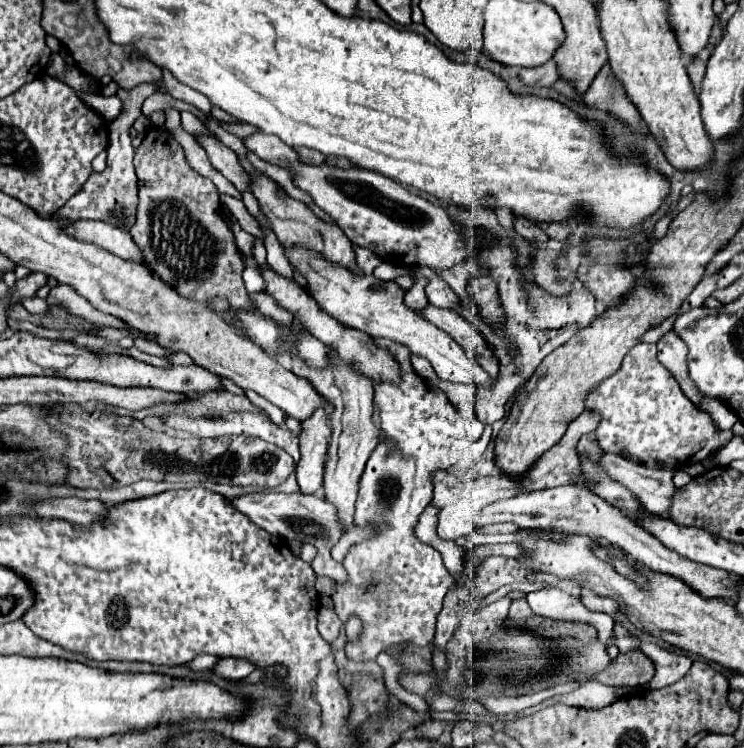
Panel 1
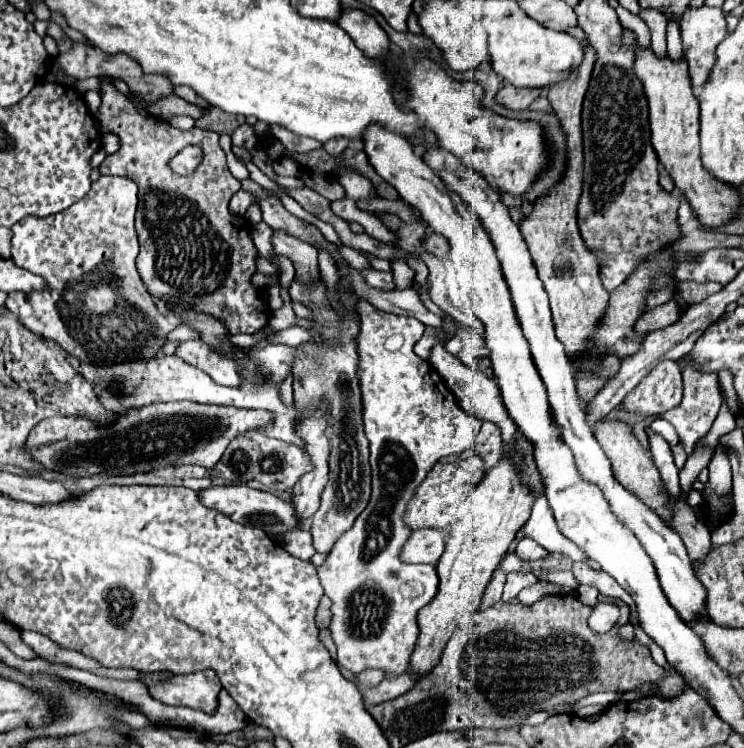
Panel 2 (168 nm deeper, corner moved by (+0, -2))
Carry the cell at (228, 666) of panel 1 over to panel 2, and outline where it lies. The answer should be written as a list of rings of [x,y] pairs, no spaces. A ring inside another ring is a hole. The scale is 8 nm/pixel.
[[[214,670],[178,674],[160,682],[152,682],[150,678],[140,678],[140,682],[144,682],[148,694],[154,700],[160,700],[162,704],[188,706],[194,710],[202,710],[206,714],[214,714],[214,710],[218,708],[216,700],[218,678]]]

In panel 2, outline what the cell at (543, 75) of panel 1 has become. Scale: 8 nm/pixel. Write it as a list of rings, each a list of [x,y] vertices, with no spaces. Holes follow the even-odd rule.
[[[506,84],[496,92],[496,102],[508,110],[524,110],[538,98],[538,94],[540,90],[518,90],[512,84]]]

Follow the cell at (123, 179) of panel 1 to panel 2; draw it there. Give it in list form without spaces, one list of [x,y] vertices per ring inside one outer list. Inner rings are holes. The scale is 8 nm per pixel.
[[[100,176],[90,192],[70,208],[54,216],[26,216],[12,226],[12,260],[46,280],[42,292],[10,292],[6,308],[38,336],[54,340],[70,356],[94,364],[112,366],[122,362],[156,358],[166,344],[166,336],[176,328],[170,316],[160,314],[154,298],[146,292],[136,270],[138,236],[134,228],[134,212],[138,206],[138,186],[122,176]]]

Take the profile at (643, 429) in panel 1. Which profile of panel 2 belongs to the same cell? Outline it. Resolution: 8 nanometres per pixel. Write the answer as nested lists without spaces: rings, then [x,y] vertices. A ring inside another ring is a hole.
[[[672,360],[660,362],[626,398],[624,408],[642,414],[662,414],[682,400],[680,368]]]

